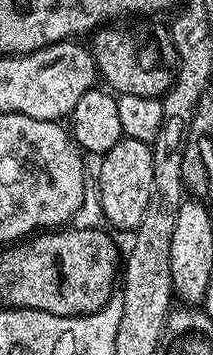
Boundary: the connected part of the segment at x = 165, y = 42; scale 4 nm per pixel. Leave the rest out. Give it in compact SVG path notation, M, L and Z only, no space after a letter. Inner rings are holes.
M161 20L106 24L92 35L91 49L104 85L118 95L134 94L161 98L173 87L177 49L166 23L164 26ZM129 24L130 26L125 26Z

